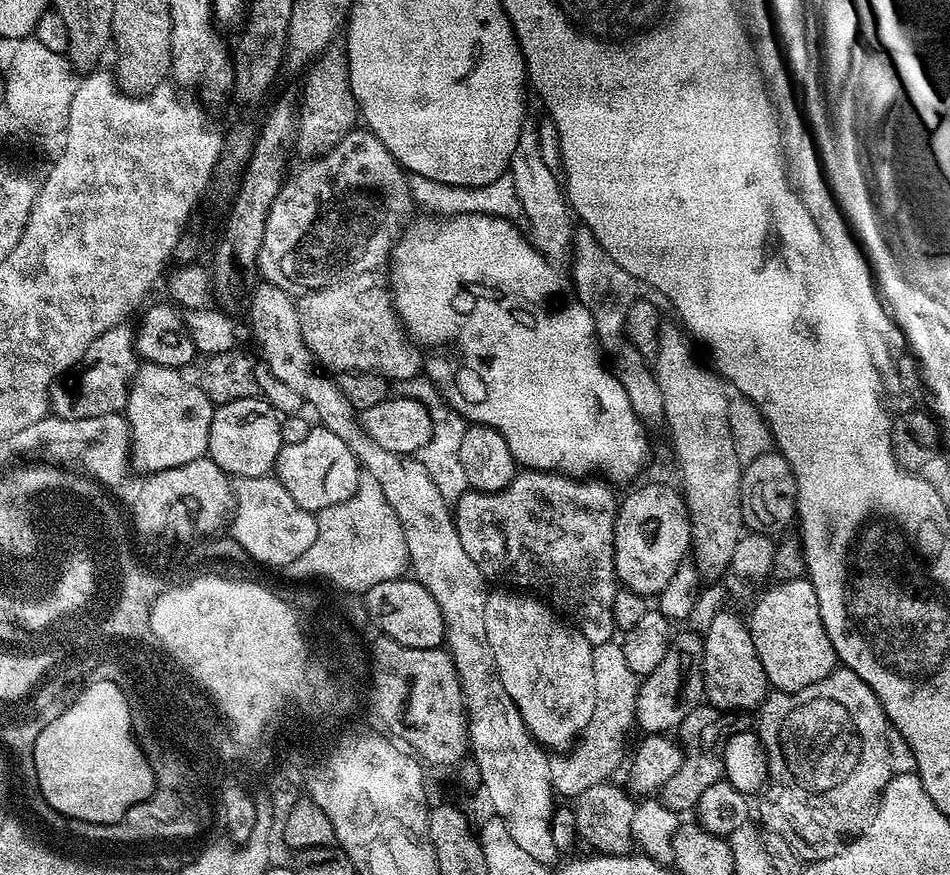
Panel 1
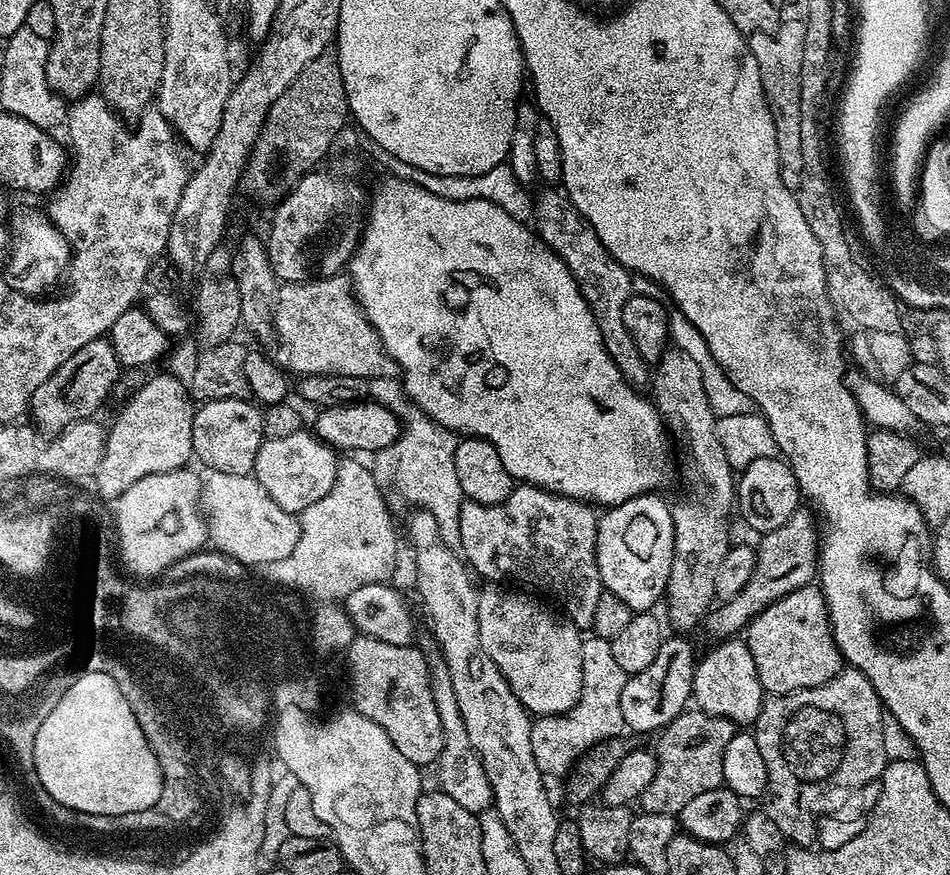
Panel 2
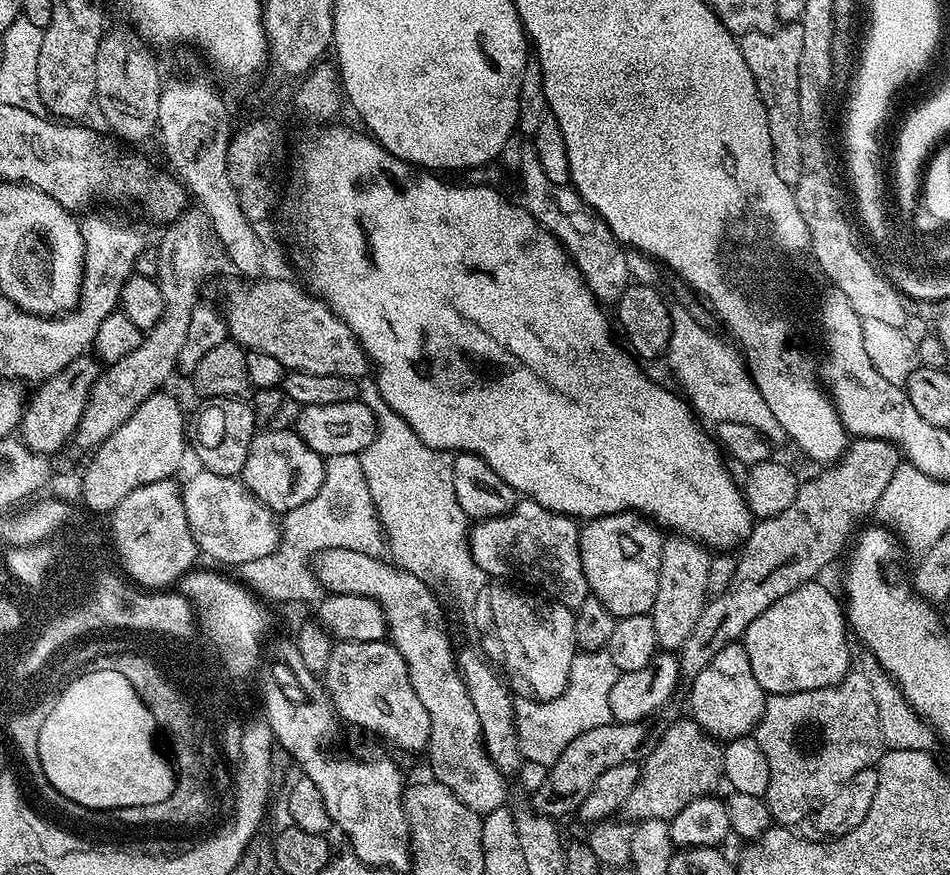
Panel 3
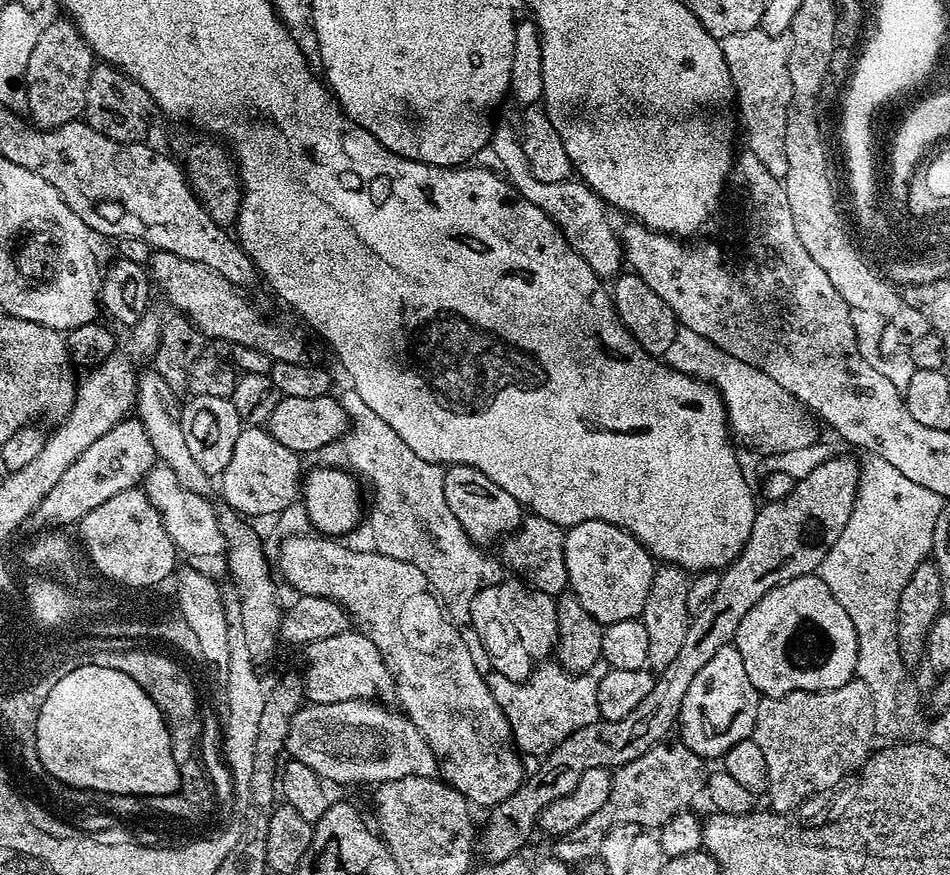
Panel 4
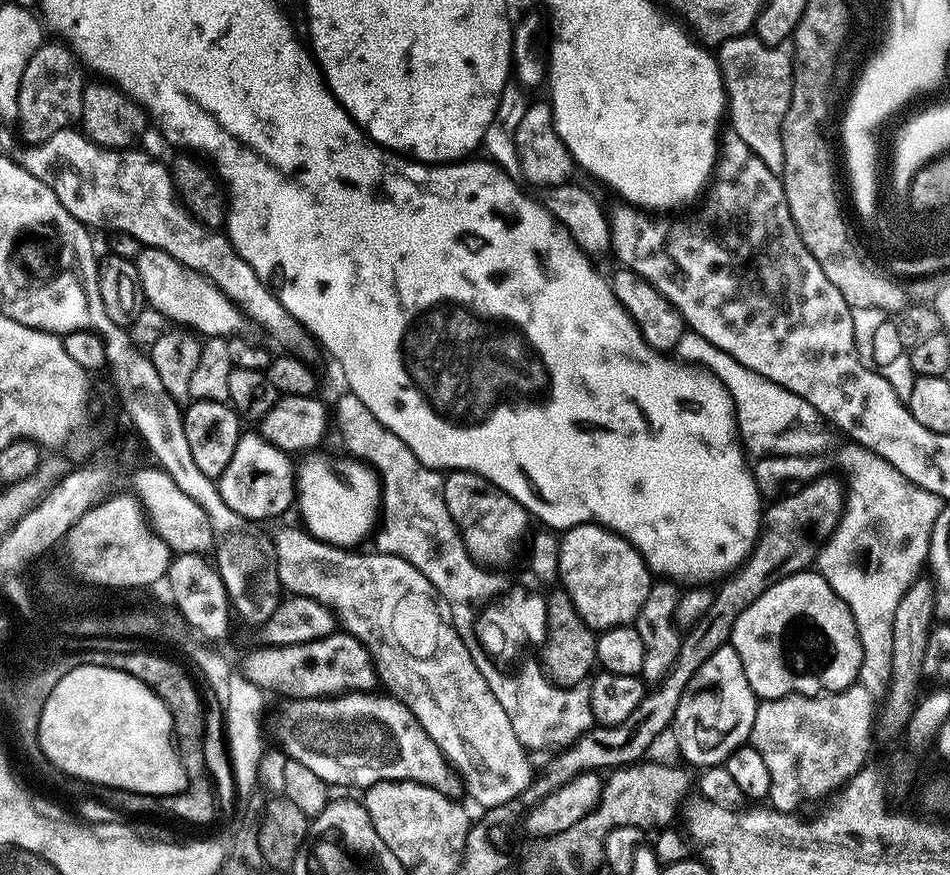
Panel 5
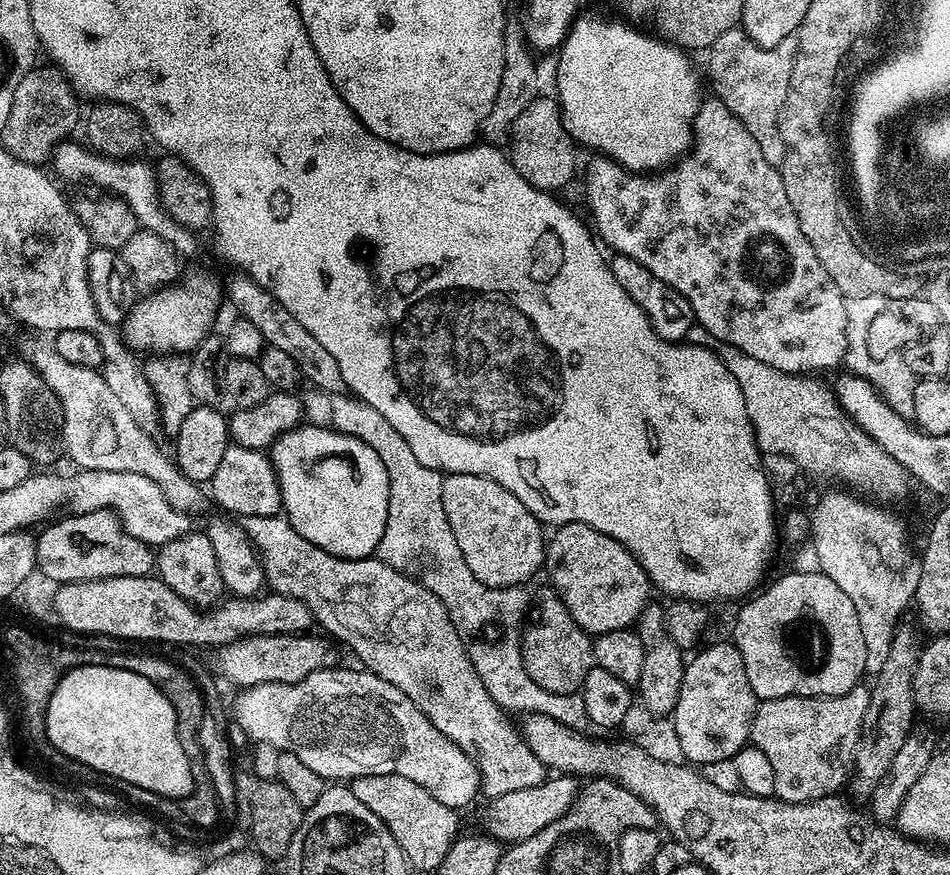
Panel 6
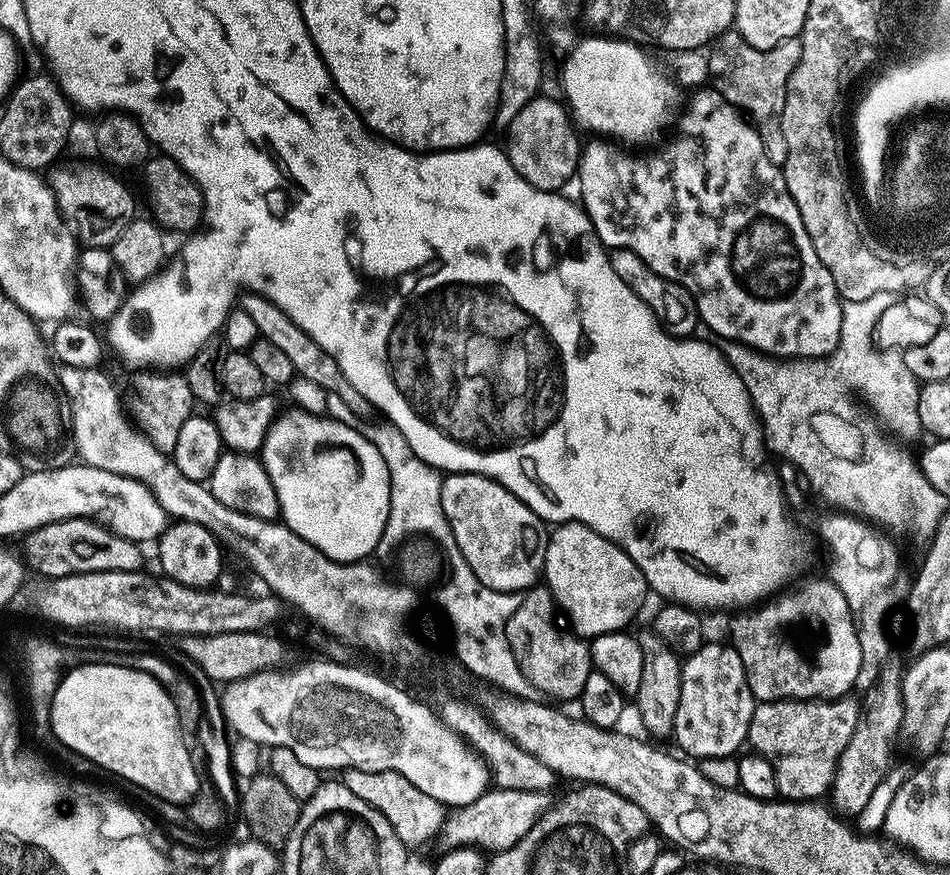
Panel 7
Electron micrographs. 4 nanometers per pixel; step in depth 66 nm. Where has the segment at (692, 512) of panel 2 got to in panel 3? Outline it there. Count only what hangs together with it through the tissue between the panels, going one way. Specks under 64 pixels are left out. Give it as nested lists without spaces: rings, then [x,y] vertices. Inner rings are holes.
[[[679,534],[665,539],[662,566],[658,578],[658,594],[654,598],[651,618],[656,643],[663,651],[675,653],[690,638],[690,630],[698,622],[706,603],[712,556],[703,544]]]

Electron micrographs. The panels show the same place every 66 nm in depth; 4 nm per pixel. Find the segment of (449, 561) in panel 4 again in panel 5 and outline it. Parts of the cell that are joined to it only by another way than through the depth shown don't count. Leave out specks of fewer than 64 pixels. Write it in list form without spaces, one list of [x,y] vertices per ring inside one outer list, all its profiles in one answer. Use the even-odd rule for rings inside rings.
[[[343,395],[336,400],[334,428],[344,432],[348,444],[352,445],[351,455],[363,460],[380,477],[382,515],[374,536],[375,551],[410,562],[410,566],[418,569],[452,607],[452,624],[462,642],[466,642],[466,650],[470,650],[470,658],[474,658],[478,674],[486,678],[490,694],[494,694],[502,710],[506,710],[506,718],[510,718],[510,726],[524,748],[535,750],[550,748],[554,744],[567,746],[582,734],[591,732],[594,721],[587,687],[561,688],[540,670],[531,672],[524,668],[517,676],[512,672],[503,672],[496,657],[491,656],[478,642],[477,610],[483,610],[493,600],[503,597],[509,591],[510,584],[500,577],[503,575],[499,571],[485,570],[477,564],[466,550],[464,539],[454,518],[450,518],[450,510],[444,501],[444,476],[435,468],[427,468],[416,457],[414,450],[410,450],[410,446],[398,438],[398,434],[382,426],[382,422],[378,422],[378,418],[374,418],[374,414],[362,406],[358,397]]]

